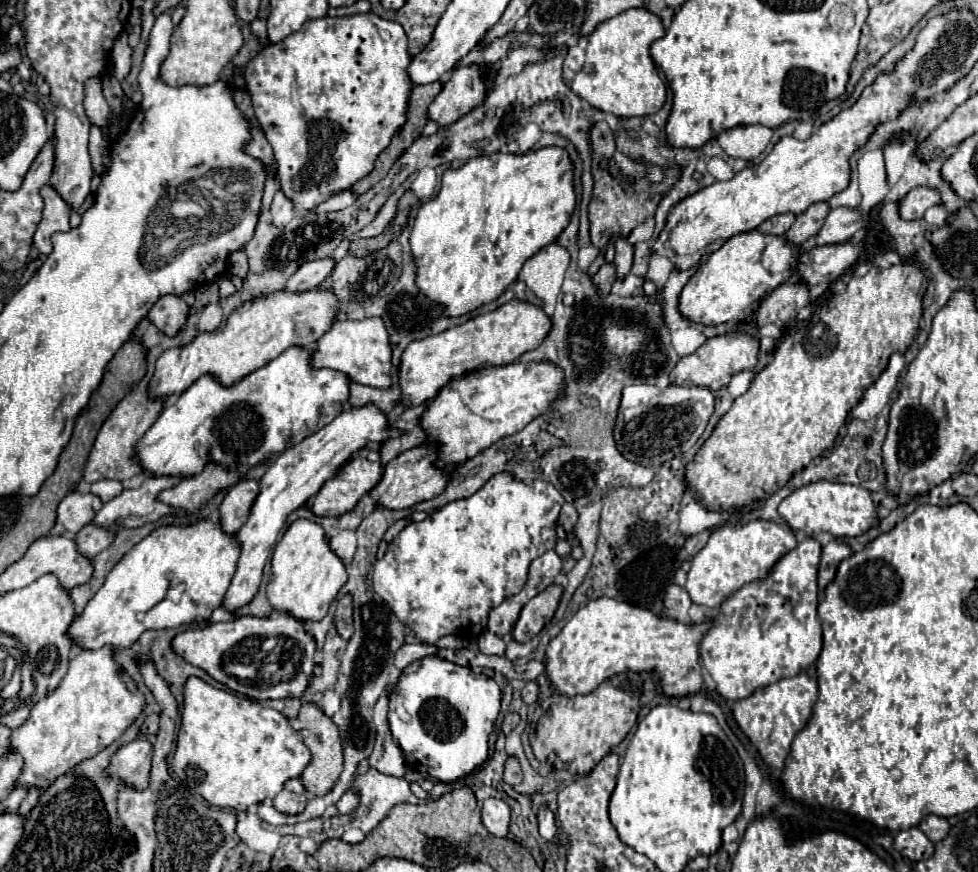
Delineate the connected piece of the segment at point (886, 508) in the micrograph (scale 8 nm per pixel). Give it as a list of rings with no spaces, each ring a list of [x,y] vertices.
[[[892,496],[883,499],[878,503],[878,505],[879,505],[878,515],[880,518],[888,516],[892,510],[895,510],[898,507],[900,507],[900,504]]]

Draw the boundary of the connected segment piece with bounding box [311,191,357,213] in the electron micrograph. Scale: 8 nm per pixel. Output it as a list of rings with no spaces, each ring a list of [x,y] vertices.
[[[341,191],[333,197],[329,197],[329,201],[323,201],[317,209],[313,209],[311,213],[331,213],[331,211],[341,211],[349,205],[353,205],[353,201],[357,199],[357,195],[353,195],[351,191]]]

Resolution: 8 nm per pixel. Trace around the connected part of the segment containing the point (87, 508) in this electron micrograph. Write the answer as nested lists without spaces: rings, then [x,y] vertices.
[[[77,491],[69,493],[57,507],[57,523],[65,527],[67,533],[79,533],[101,509],[101,499],[87,493],[79,495]]]

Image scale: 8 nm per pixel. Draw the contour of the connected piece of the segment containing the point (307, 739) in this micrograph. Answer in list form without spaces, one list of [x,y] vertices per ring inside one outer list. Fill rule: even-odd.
[[[305,703],[299,711],[299,717],[301,721],[301,729],[299,729],[299,735],[303,739],[303,743],[309,747],[311,751],[311,761],[309,765],[305,767],[305,771],[301,773],[301,781],[305,785],[305,789],[313,795],[319,795],[323,797],[325,793],[329,793],[333,789],[333,785],[337,783],[337,777],[341,773],[341,767],[343,767],[343,745],[341,745],[341,737],[339,737],[339,731],[337,731],[337,725],[331,721],[331,717],[327,717],[317,705],[313,703]]]

